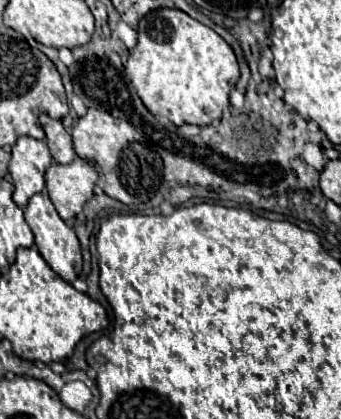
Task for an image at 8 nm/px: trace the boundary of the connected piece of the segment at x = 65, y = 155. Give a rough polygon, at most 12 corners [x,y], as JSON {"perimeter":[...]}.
{"perimeter":[[40,115],[46,143],[56,163],[76,157],[72,137],[60,119]]}

